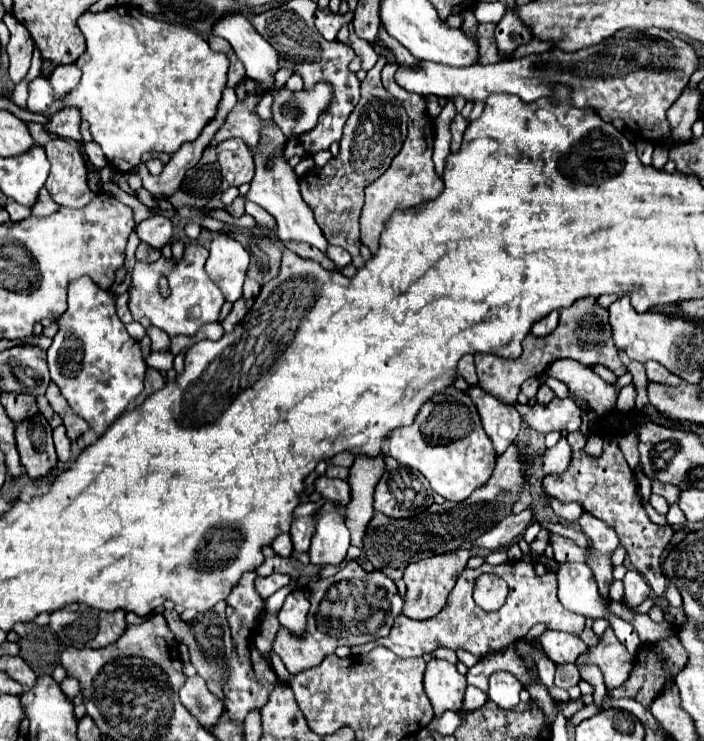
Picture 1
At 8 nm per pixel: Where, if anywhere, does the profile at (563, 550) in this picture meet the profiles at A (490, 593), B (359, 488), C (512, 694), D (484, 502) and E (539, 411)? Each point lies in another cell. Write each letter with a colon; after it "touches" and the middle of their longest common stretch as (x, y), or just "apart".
A: apart
B: apart
C: apart
D: apart
E: apart

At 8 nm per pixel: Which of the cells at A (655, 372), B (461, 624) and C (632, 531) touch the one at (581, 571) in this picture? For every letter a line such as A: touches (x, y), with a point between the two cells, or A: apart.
A: apart
B: touches (562, 603)
C: apart

